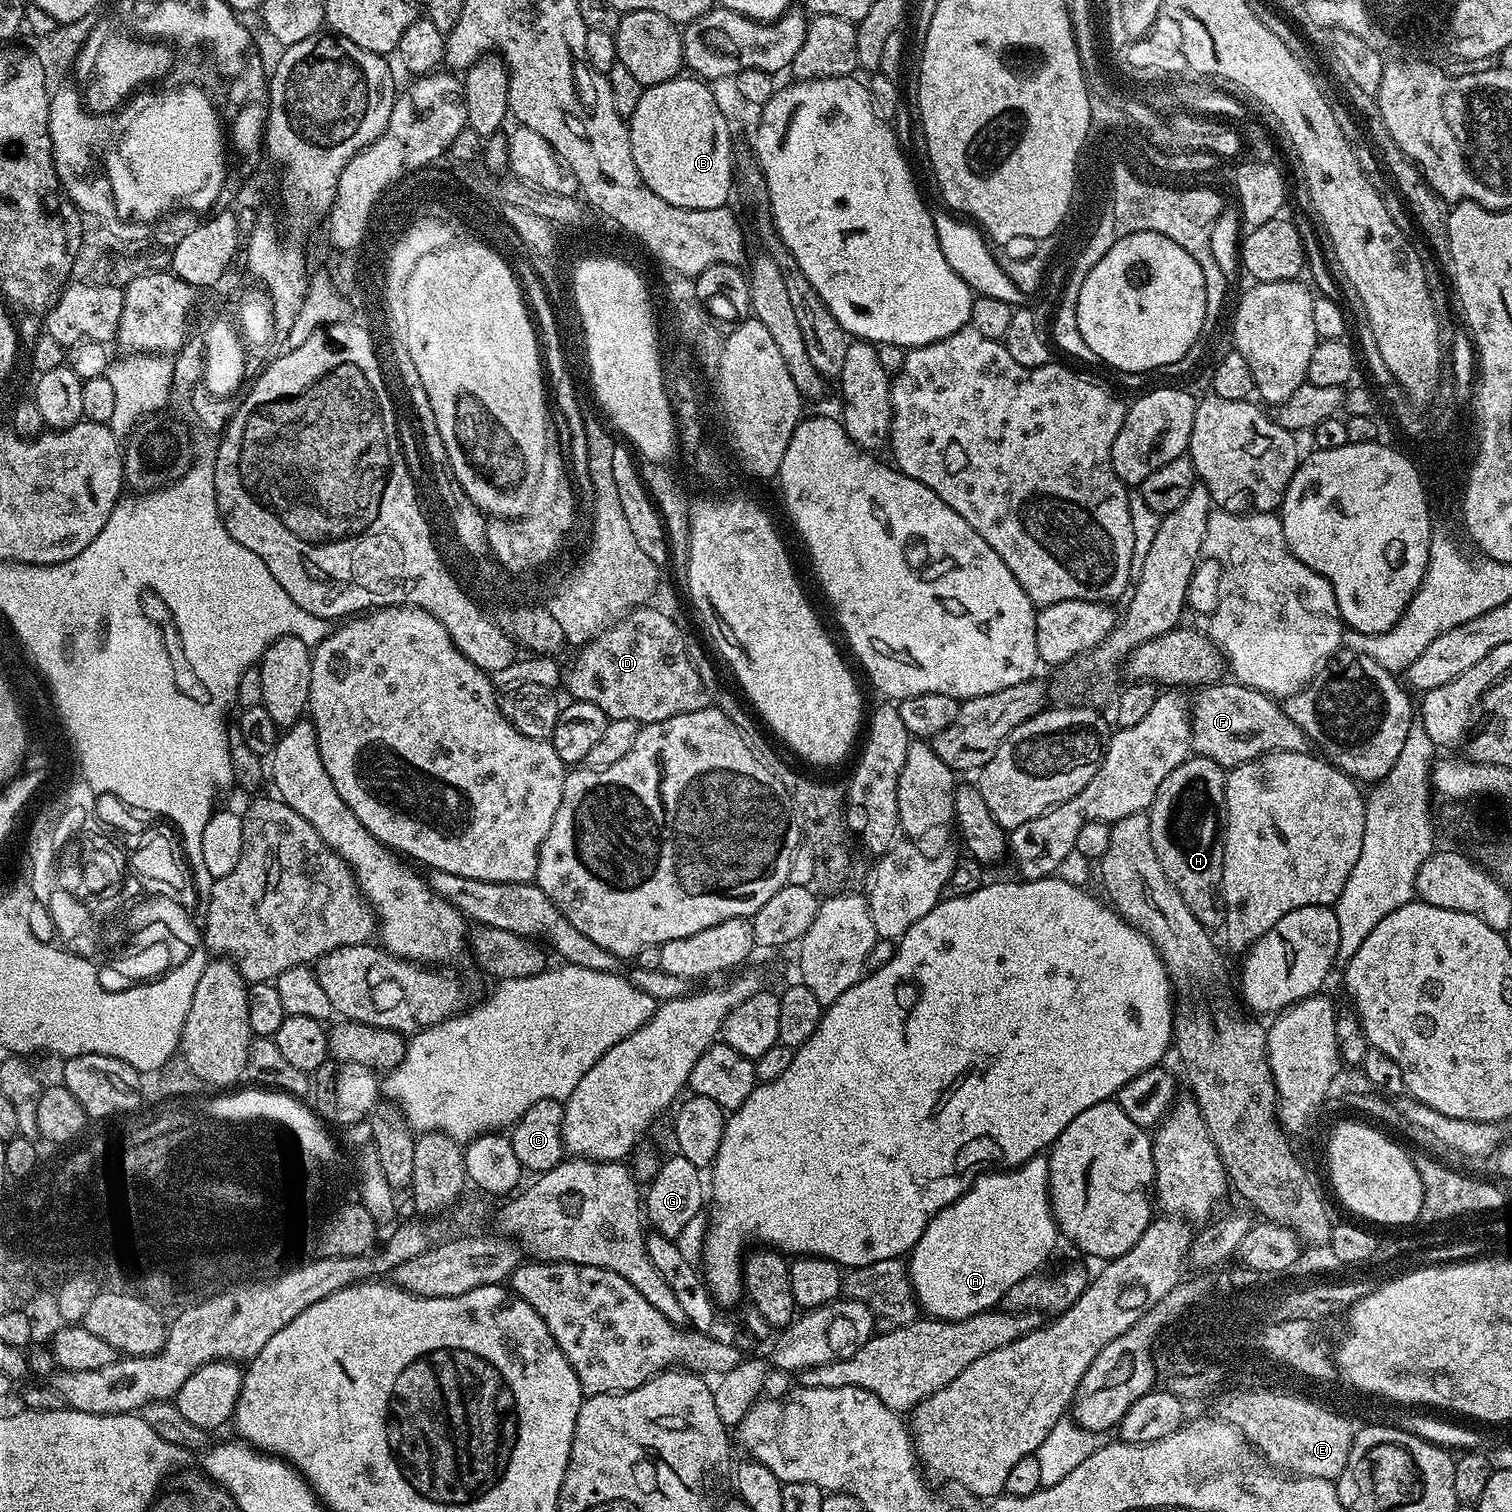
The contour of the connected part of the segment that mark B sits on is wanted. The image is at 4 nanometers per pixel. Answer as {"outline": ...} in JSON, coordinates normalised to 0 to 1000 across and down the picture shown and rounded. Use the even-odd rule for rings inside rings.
{"outline":[[[450,49],[437,56],[427,58],[422,67],[422,73],[419,73],[417,79],[415,80],[417,89],[417,97],[419,102],[419,110],[425,115],[425,120],[435,128],[443,136],[451,136],[459,139],[472,139],[482,134],[481,129],[485,122],[485,103],[484,103],[484,90],[481,88],[481,79],[465,52]]]}

